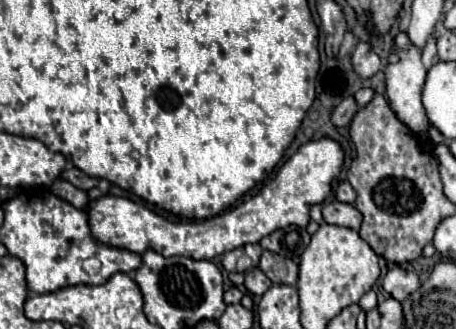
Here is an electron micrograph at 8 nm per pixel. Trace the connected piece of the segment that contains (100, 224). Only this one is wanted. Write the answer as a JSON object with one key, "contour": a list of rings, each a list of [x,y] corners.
{"contour":[[[328,137],[318,141],[304,143],[272,177],[256,195],[248,201],[198,223],[180,223],[168,221],[156,213],[152,213],[142,203],[134,203],[124,197],[104,195],[96,201],[88,201],[88,225],[90,233],[98,243],[108,247],[126,249],[132,253],[146,253],[148,249],[164,255],[164,257],[190,257],[190,259],[214,259],[232,249],[238,249],[246,243],[258,243],[262,235],[270,235],[270,231],[300,225],[306,227],[310,219],[310,207],[320,203],[330,193],[332,179],[340,173],[344,163],[344,153],[340,145]]]}

